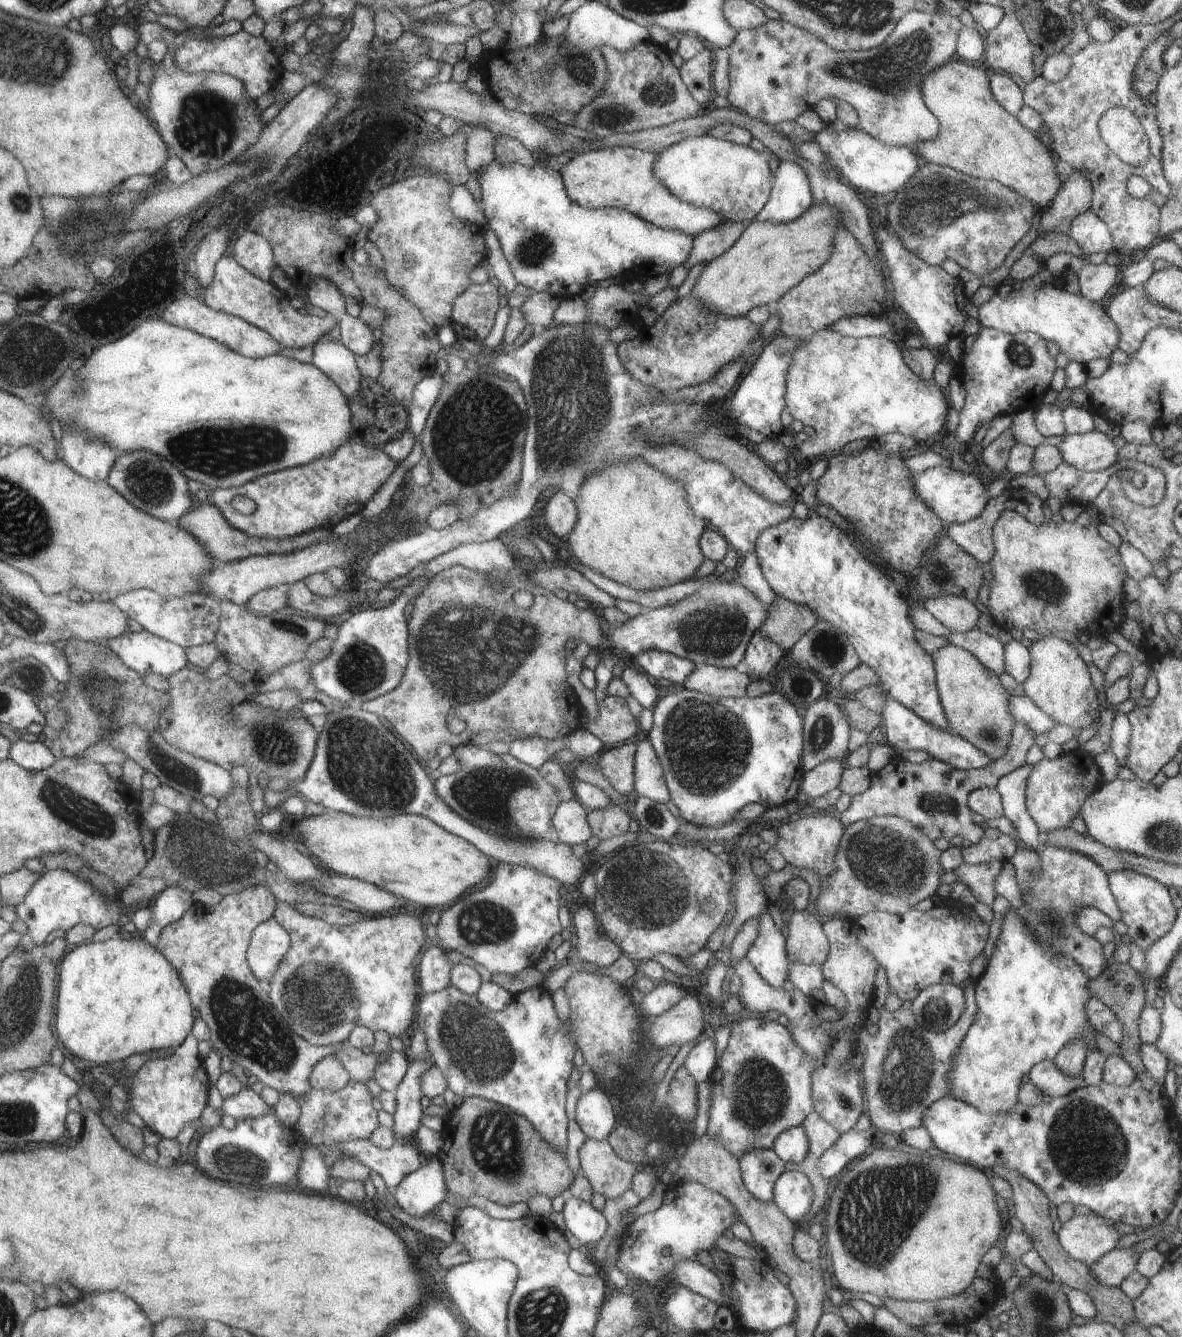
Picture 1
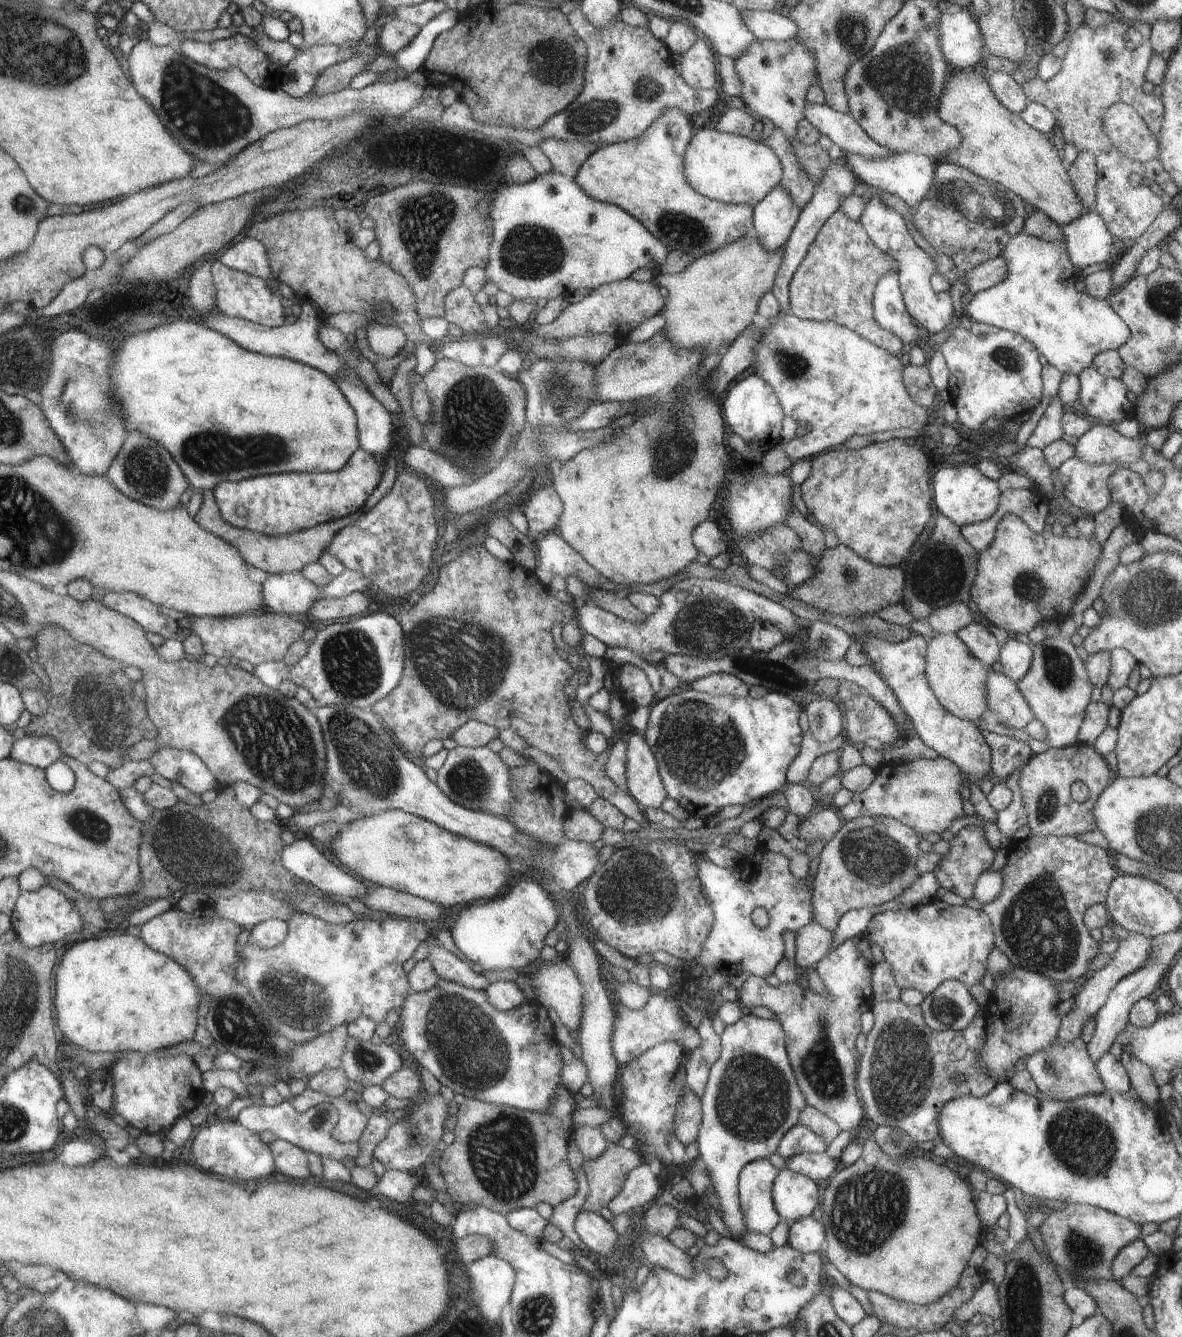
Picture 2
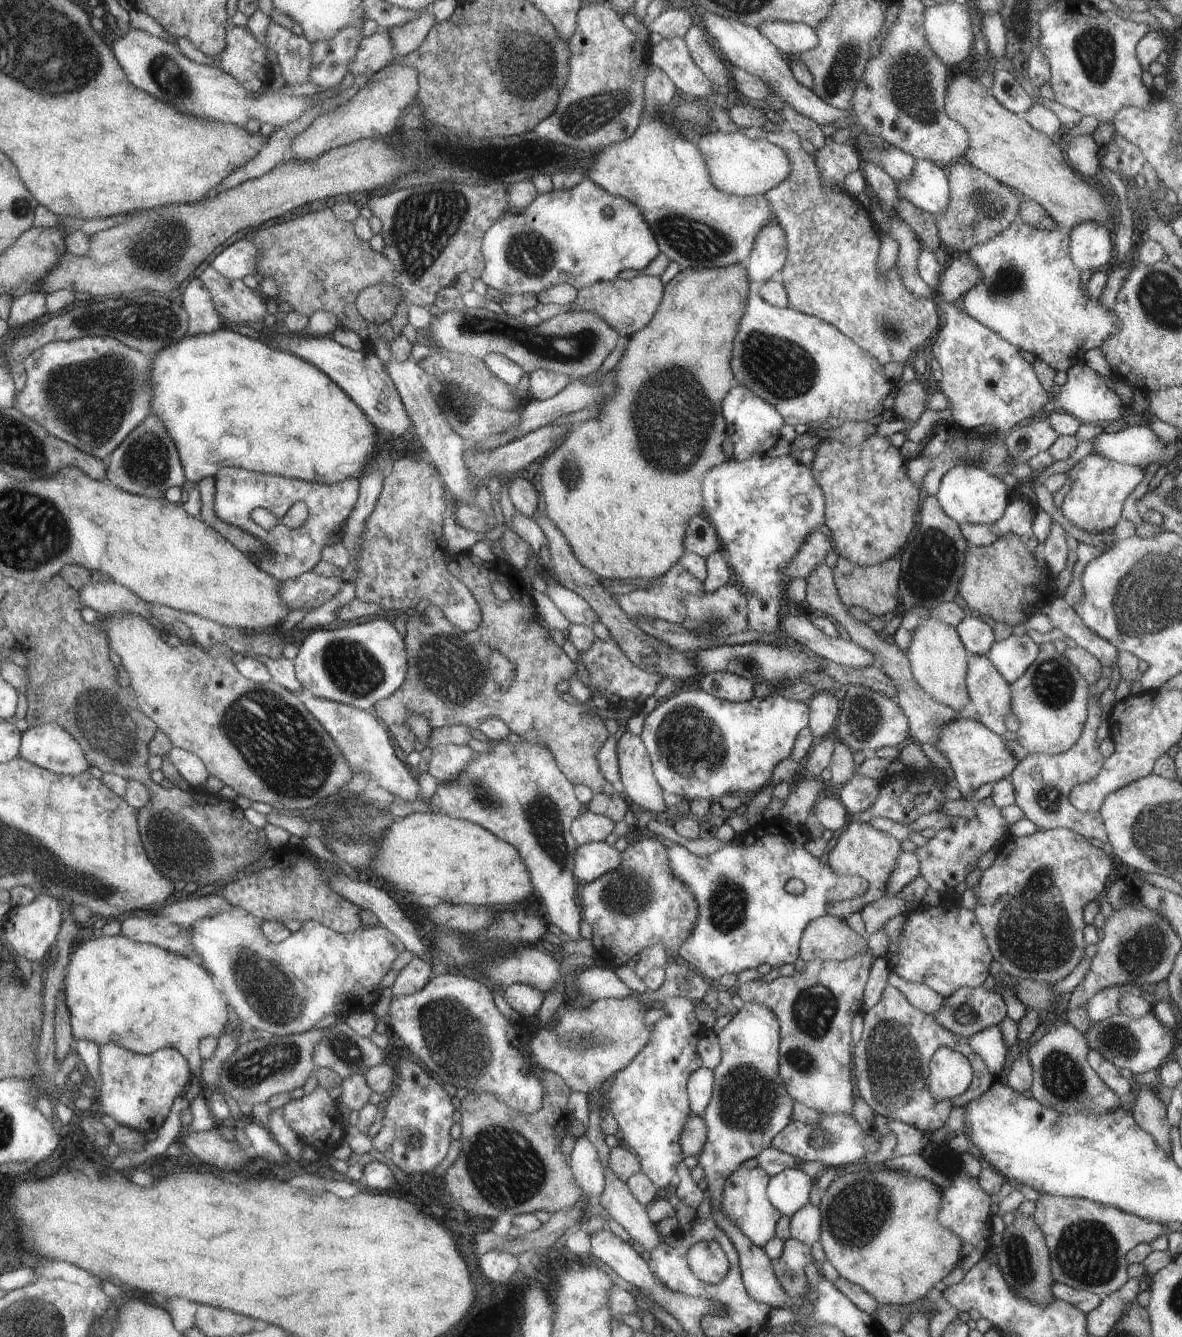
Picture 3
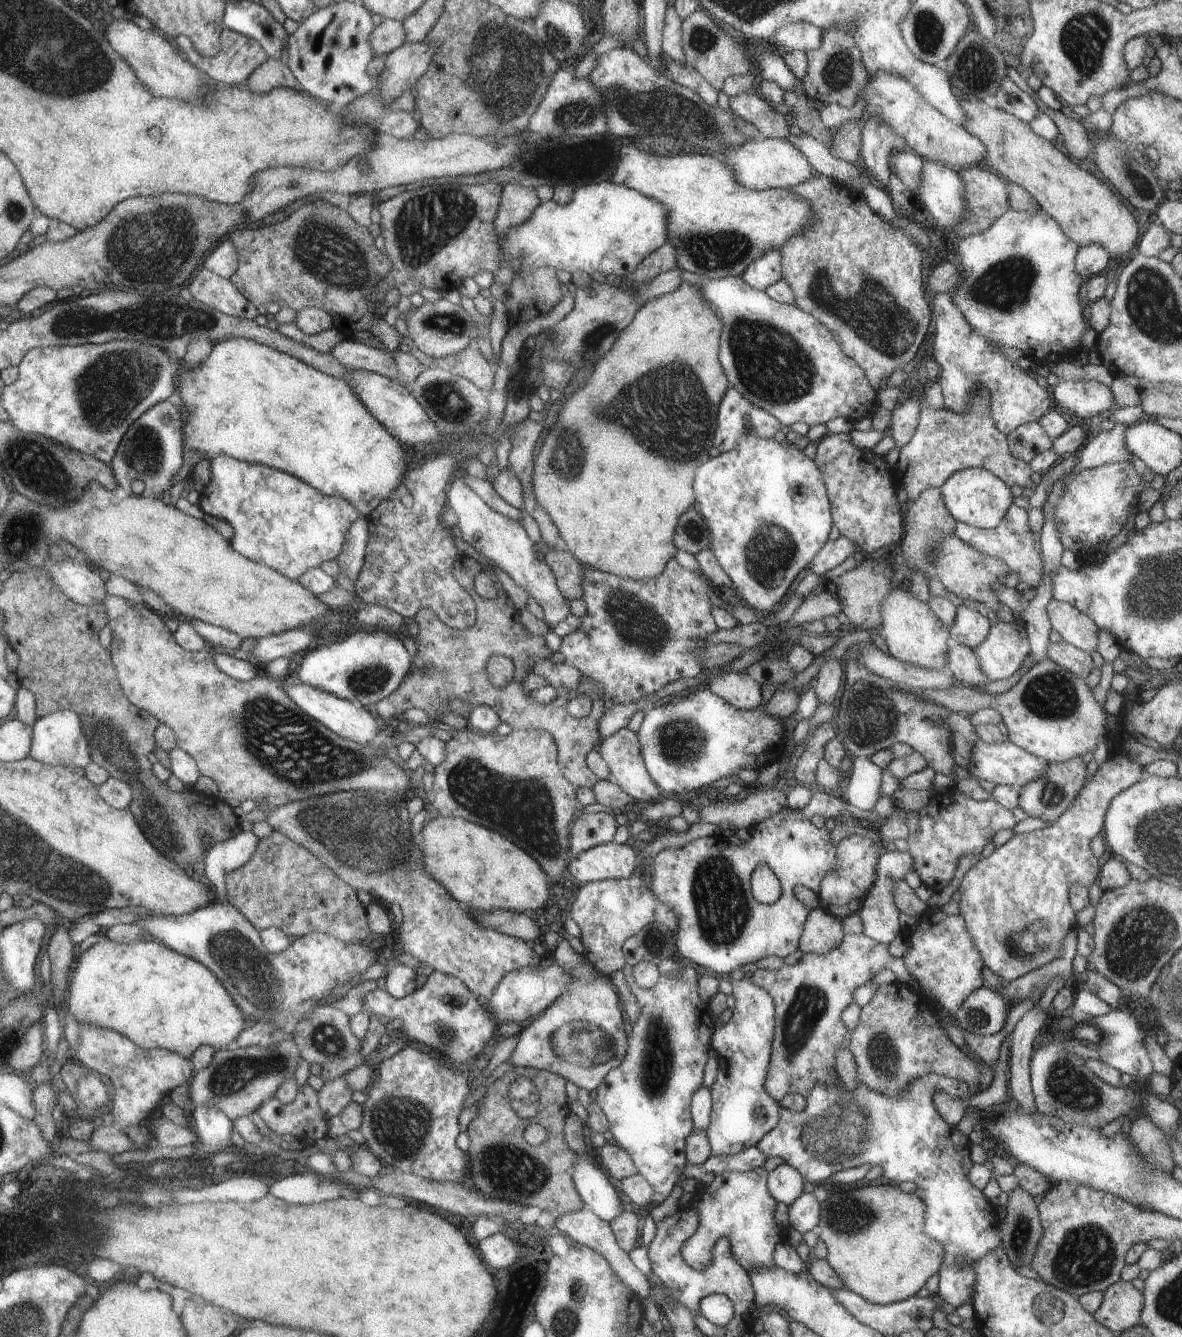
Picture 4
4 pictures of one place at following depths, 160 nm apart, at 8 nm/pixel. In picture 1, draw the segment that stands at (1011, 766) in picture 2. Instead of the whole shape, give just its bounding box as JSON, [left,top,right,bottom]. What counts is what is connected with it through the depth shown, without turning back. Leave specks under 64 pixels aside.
[882,696,992,770]

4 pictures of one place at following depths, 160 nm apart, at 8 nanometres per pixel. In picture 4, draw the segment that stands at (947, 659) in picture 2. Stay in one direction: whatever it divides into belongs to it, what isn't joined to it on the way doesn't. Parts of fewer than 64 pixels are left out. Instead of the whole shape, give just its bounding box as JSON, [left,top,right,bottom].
[876,577,949,670]

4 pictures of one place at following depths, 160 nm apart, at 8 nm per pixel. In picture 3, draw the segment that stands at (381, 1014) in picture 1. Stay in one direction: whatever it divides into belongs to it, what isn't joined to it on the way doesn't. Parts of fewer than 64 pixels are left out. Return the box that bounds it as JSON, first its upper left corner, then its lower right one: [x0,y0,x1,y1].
[189,907,405,1037]

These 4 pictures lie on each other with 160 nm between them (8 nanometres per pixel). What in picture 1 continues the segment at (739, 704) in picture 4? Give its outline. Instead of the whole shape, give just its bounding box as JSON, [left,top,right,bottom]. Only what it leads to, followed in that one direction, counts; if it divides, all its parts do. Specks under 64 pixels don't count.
[682,664,751,697]

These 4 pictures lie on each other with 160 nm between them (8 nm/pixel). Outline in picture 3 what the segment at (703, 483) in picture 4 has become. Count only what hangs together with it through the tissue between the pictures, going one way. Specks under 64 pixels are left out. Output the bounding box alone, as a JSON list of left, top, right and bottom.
[704,455,825,635]

